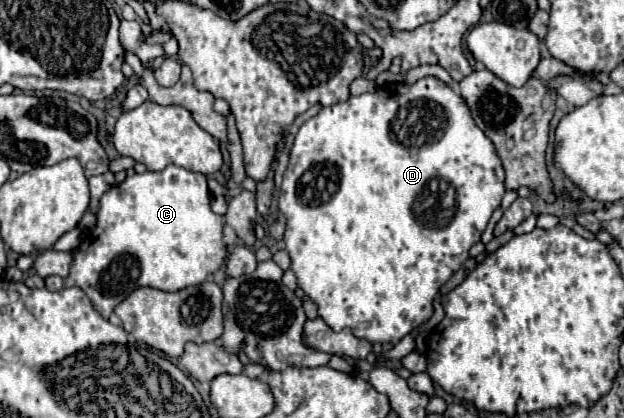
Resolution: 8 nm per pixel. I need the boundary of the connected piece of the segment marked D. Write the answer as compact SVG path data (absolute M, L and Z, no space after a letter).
M425 76L413 84L385 84L379 86L375 92L365 92L359 96L349 96L349 100L341 104L325 106L317 116L309 118L299 132L295 134L295 142L289 152L289 164L283 174L281 190L279 190L279 210L283 212L287 226L285 226L285 250L291 258L291 270L297 276L297 286L317 304L319 316L335 330L341 332L349 328L357 338L365 338L373 342L393 342L397 344L403 336L411 330L427 322L433 314L433 298L437 296L439 288L457 272L463 262L469 258L469 250L473 244L481 240L481 234L493 214L495 208L501 206L501 198L505 194L505 172L501 168L501 160L493 142L481 132L475 124L469 106L461 96L441 82L435 76Z

